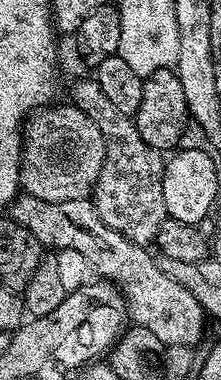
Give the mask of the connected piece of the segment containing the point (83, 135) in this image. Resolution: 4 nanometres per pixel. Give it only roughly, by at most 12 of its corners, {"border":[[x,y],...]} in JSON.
{"border":[[72,102],[24,125],[21,188],[86,199],[104,161],[100,126]]}

